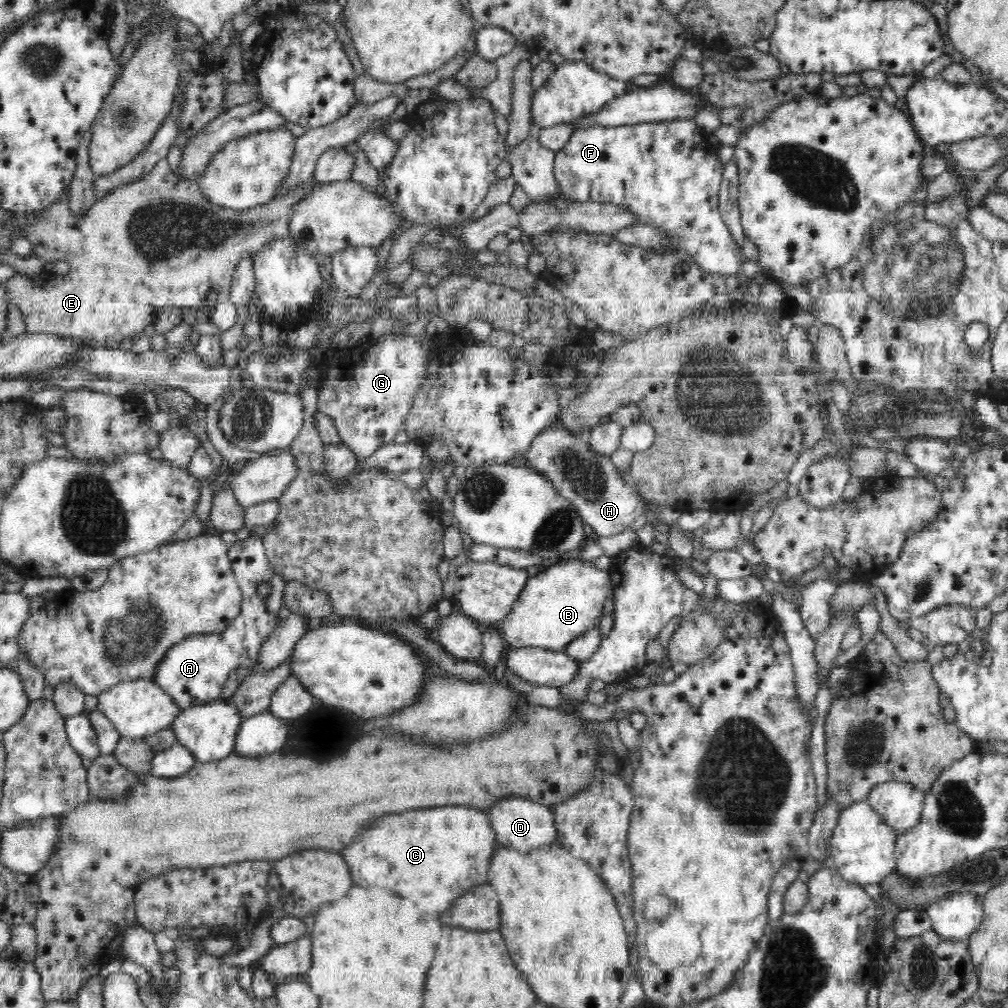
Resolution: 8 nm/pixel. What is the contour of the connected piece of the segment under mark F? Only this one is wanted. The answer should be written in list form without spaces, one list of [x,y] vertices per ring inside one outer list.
[[[663,120],[652,121],[640,124],[622,124],[615,126],[606,126],[602,124],[587,125],[586,128],[578,128],[568,139],[568,142],[560,149],[555,151],[554,176],[558,183],[560,192],[564,192],[566,196],[570,196],[570,200],[576,202],[596,202],[602,204],[612,204],[627,208],[628,212],[639,216],[639,224],[653,226],[663,230],[669,238],[669,246],[658,248],[658,251],[684,251],[689,258],[693,258],[694,262],[704,270],[704,272],[716,273],[720,275],[736,275],[742,271],[742,264],[746,262],[746,258],[740,253],[741,248],[737,245],[737,241],[731,235],[728,225],[722,219],[719,211],[719,192],[720,184],[722,184],[722,174],[724,174],[724,163],[718,159],[716,151],[707,140],[708,134],[701,129],[694,120]]]

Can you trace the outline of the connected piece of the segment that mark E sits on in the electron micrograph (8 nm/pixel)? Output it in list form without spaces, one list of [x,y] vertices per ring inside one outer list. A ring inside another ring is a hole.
[[[162,158],[144,178],[109,190],[108,194],[98,198],[96,203],[92,204],[88,210],[85,210],[78,216],[72,213],[69,207],[69,187],[64,188],[63,194],[54,203],[46,206],[42,211],[38,211],[38,214],[34,214],[34,216],[30,217],[30,220],[26,221],[25,230],[26,238],[34,245],[32,255],[36,255],[38,259],[44,261],[47,265],[55,260],[65,260],[70,265],[69,271],[64,278],[58,277],[54,280],[46,281],[43,287],[42,285],[34,285],[32,281],[22,281],[20,277],[17,277],[7,280],[4,283],[4,288],[6,293],[8,293],[10,302],[19,306],[27,332],[69,336],[76,340],[84,340],[85,344],[89,344],[92,347],[118,349],[124,338],[133,338],[135,341],[144,334],[144,327],[147,325],[144,322],[144,318],[142,318],[144,316],[144,306],[200,306],[200,304],[212,306],[212,304],[222,304],[222,302],[229,300],[233,272],[237,264],[242,259],[256,255],[269,240],[288,237],[289,220],[293,207],[301,203],[316,186],[318,186],[316,176],[312,176],[309,180],[295,185],[294,188],[288,189],[282,196],[276,196],[272,201],[266,202],[266,204],[258,204],[246,210],[233,211],[230,208],[220,207],[216,203],[211,203],[210,200],[201,194],[200,187],[196,183],[189,182],[185,178],[178,176],[177,173],[170,169],[166,158]]]

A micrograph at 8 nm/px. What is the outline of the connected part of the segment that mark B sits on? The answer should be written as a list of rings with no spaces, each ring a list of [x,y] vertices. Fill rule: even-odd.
[[[575,559],[552,564],[556,566],[542,568],[527,580],[512,610],[500,621],[500,631],[512,649],[540,647],[562,651],[570,641],[599,624],[606,596],[611,590],[610,573]]]

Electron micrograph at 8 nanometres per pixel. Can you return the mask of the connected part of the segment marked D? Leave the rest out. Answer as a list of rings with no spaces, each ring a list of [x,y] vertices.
[[[510,796],[488,809],[490,822],[497,836],[497,844],[518,851],[536,852],[542,847],[560,846],[556,821],[551,807],[518,796]]]

